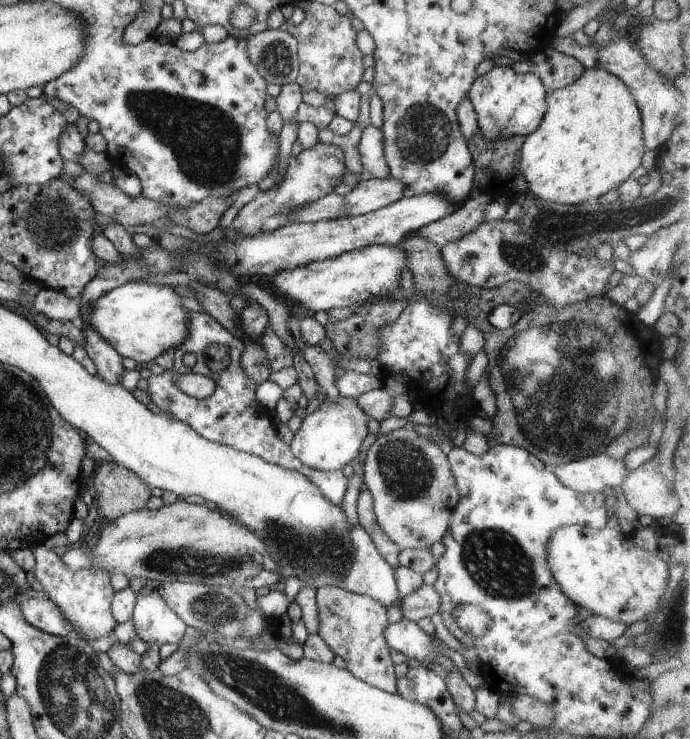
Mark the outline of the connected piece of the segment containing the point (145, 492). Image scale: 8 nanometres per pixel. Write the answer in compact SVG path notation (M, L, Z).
M102 461L88 484L98 502L99 512L110 521L143 510L152 497L152 488L135 473L116 462Z

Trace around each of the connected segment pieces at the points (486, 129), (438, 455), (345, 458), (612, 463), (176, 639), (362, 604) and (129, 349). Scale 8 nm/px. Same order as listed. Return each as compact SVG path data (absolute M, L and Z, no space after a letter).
M494 66L481 78L476 78L468 92L476 112L477 124L484 137L498 141L509 137L530 135L542 123L547 110L547 91L544 84L532 74L516 74L512 67Z
M412 425L380 436L365 456L364 486L373 497L380 529L400 549L428 549L448 531L459 491L439 444L422 439Z
M340 397L337 402L326 401L316 411L308 412L302 420L300 430L294 434L289 443L291 452L302 465L316 471L336 471L348 464L353 464L362 442L369 434L368 416L361 410L356 400Z
M603 452L600 455L556 465L552 470L564 486L575 492L602 493L623 484L624 478L629 473L624 467L625 459L616 461Z
M149 582L149 586L137 595L137 602L133 611L132 622L136 627L136 634L148 645L157 644L179 644L185 636L187 625L163 602L163 599L156 593L158 585L162 583Z
M334 586L316 589L320 627L318 635L326 645L346 661L346 669L366 685L395 694L398 684L395 665L392 663L390 648L384 639L385 627L389 624L386 608L365 595L349 593Z
M129 281L110 290L108 293L102 294L89 304L87 324L124 359L130 358L134 360L138 367L150 366L154 363L155 358L164 351L169 348L177 349L180 347L187 335L186 316L188 310L182 307L181 298L174 292L172 287L148 284L142 281Z

